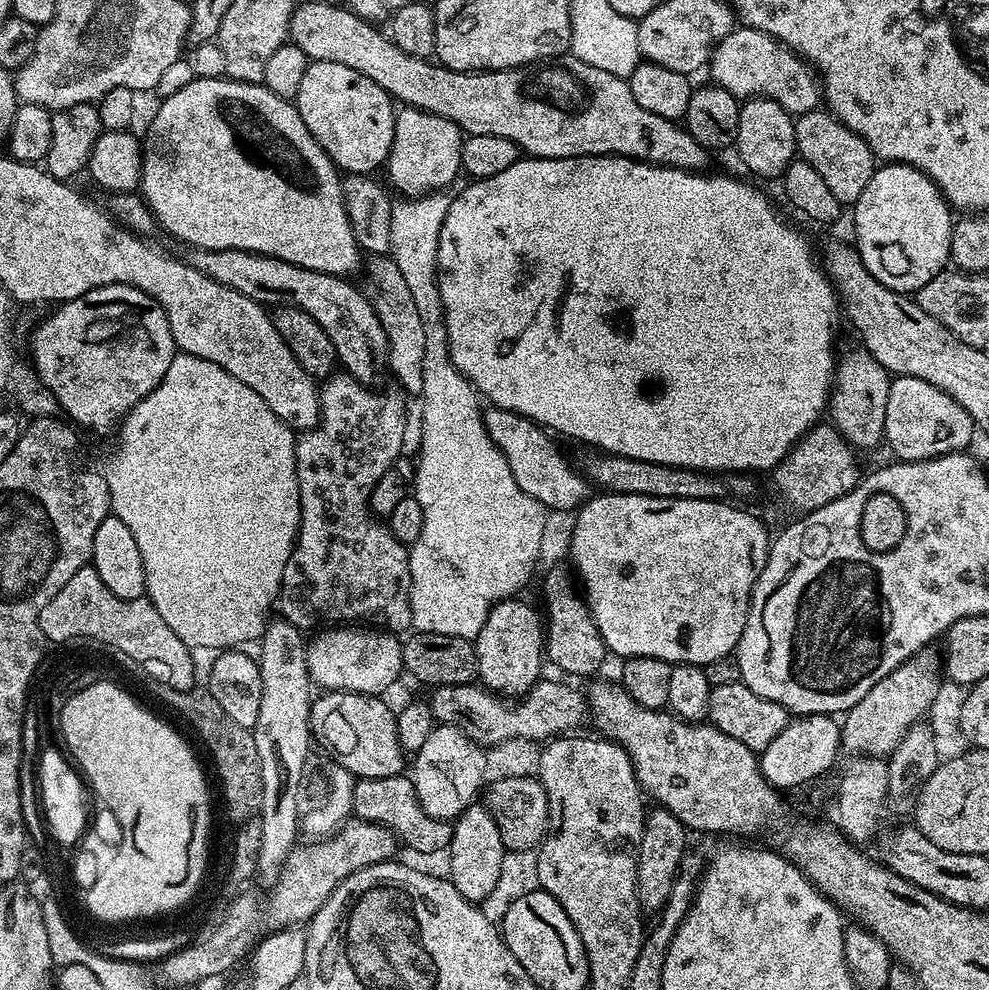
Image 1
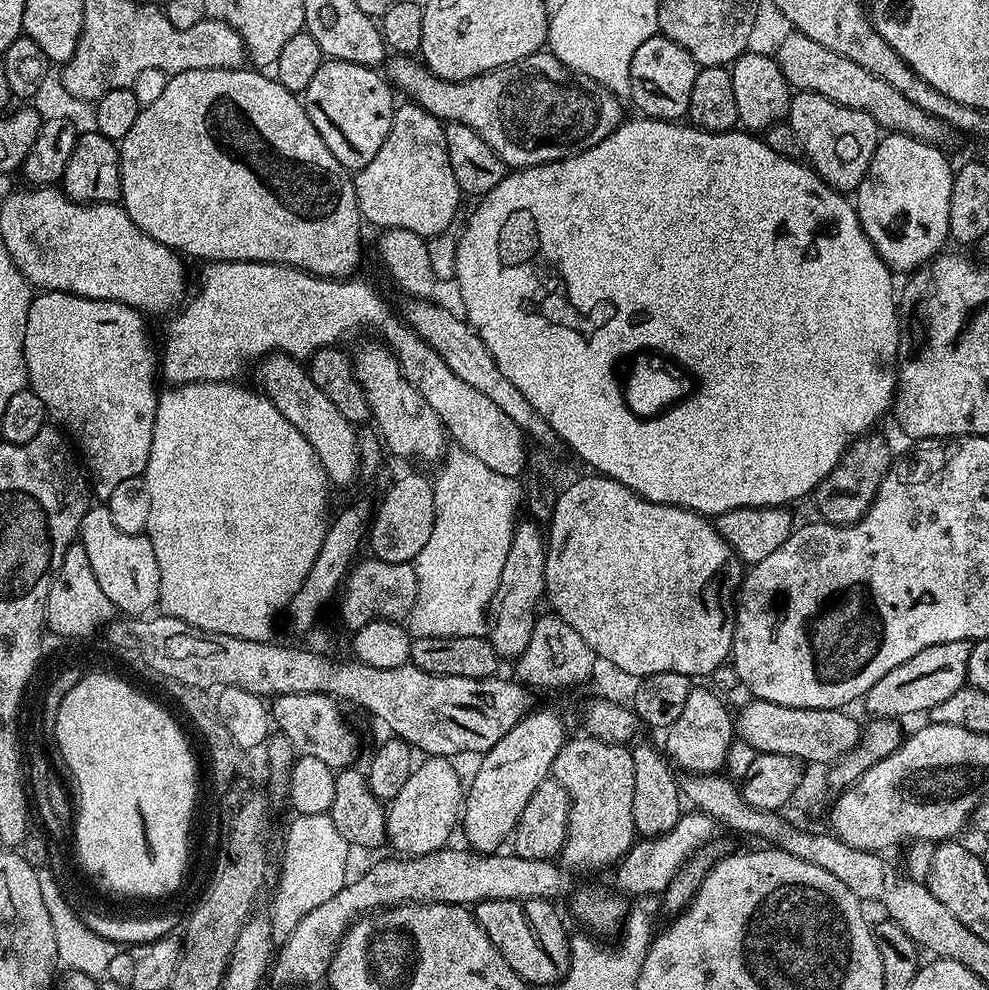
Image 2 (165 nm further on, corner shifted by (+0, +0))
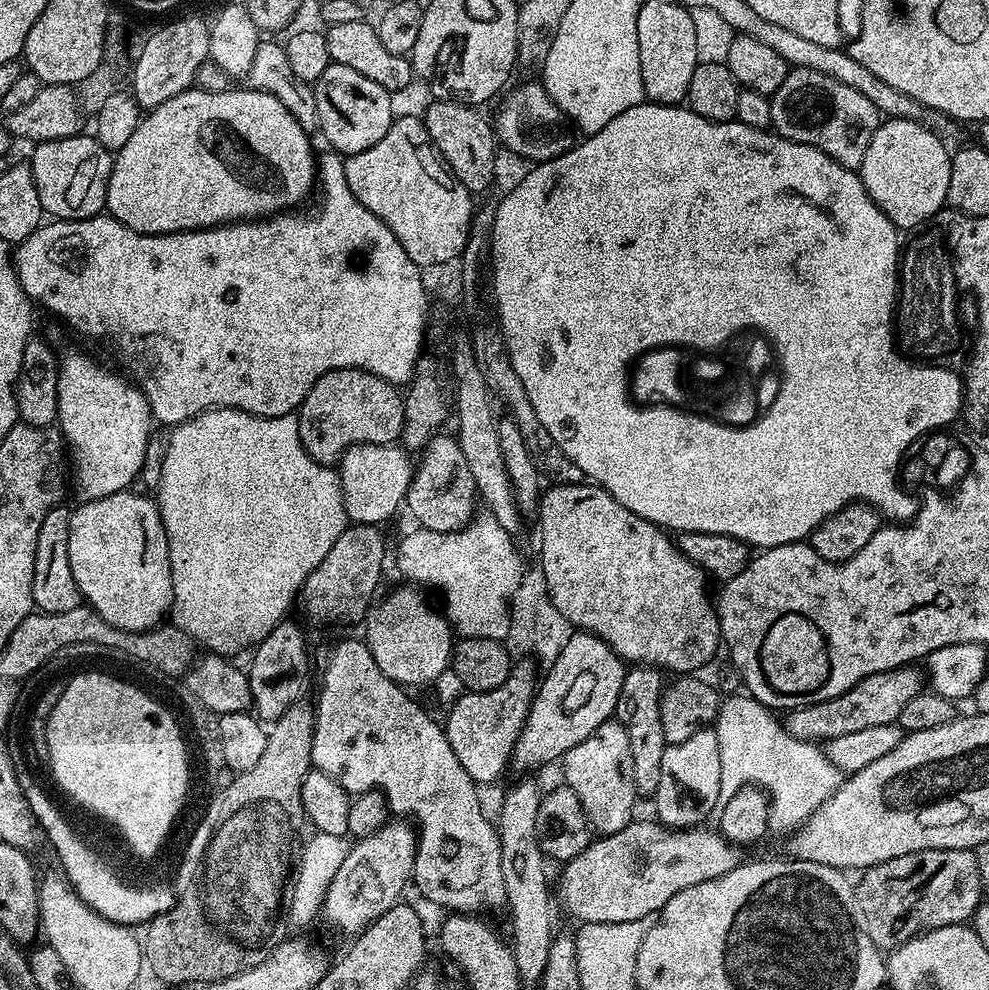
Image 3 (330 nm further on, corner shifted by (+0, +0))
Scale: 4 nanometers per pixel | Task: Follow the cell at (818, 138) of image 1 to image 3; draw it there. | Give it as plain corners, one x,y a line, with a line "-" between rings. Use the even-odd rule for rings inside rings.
792,68
788,77
778,86
778,90
771,93
772,101
772,128
775,135
785,136
787,140
793,140
796,144
814,146
822,150
834,162
842,166
856,170
859,169
862,158
866,158
866,146
870,146
870,138
874,138
874,130
882,123
882,114
866,98
866,94
858,94
851,86
838,82
833,76
818,74
818,70
806,70
805,68

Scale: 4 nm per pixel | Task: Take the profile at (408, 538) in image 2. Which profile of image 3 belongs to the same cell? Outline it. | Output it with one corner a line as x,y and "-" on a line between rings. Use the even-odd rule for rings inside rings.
350,524
338,536
338,540
331,546
329,553
307,576
306,582
300,589
298,600
300,607
302,606
308,617
326,624
350,622
359,625
365,621
371,609
372,598
378,588
386,560
386,542
380,531
382,530
373,524

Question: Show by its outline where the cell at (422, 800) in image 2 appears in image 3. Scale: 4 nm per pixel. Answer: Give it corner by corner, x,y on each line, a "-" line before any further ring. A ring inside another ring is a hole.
408,822
383,824
372,836
359,837
349,847
346,862
334,874
334,882
324,899
322,916
340,931
359,934
386,910
401,903
404,887
409,887
416,857
417,829
-
396,823
396,824
395,824
-
412,827
412,828
411,828

